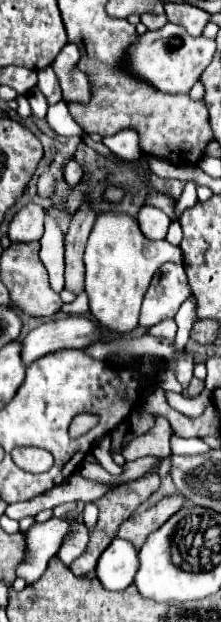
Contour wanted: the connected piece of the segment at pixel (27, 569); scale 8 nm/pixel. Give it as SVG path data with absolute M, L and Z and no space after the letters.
M50 518L44 524L34 524L26 532L26 558L16 568L16 576L24 578L26 584L34 584L64 544L70 534L70 522L64 518Z

